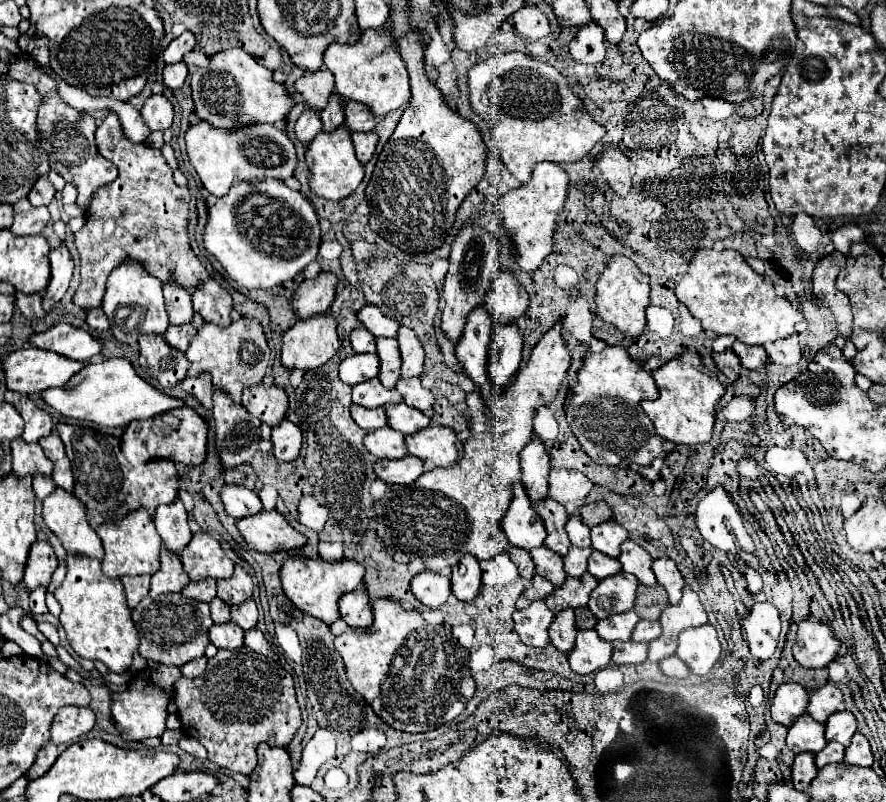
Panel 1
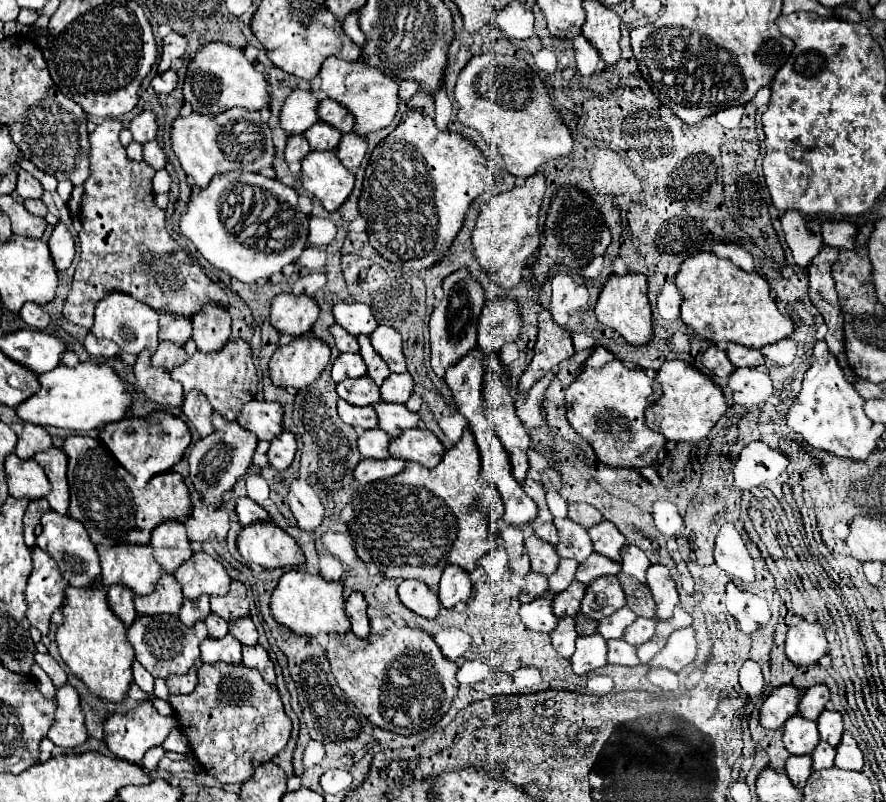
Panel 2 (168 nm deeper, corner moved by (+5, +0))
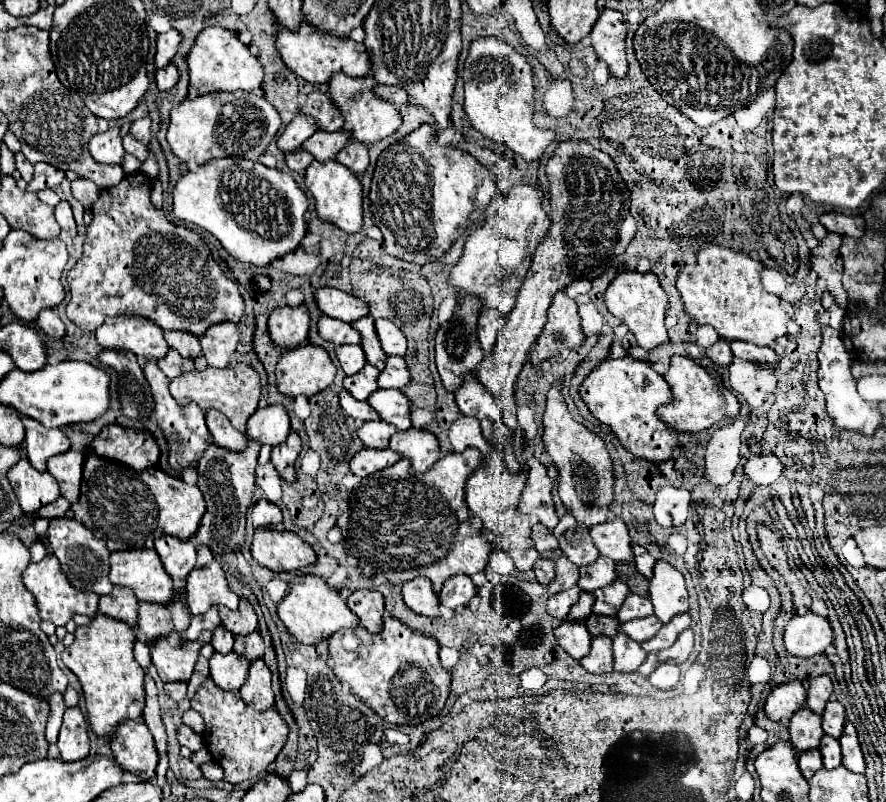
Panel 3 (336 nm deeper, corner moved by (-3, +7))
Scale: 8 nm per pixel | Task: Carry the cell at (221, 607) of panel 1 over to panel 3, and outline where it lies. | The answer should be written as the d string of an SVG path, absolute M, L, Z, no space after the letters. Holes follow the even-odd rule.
M218 626L212 636L214 650L220 654L228 654L228 652L232 652L232 644L234 644L234 636L230 636L230 632L226 632L226 628Z

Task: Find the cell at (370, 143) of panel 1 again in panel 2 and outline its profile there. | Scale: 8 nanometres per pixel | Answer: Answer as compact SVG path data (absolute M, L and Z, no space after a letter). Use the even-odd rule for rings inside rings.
M346 133L346 135L342 135L342 139L340 139L336 151L338 151L340 161L354 173L354 171L360 167L362 159L364 159L364 153L366 153L366 139L364 139L362 135Z

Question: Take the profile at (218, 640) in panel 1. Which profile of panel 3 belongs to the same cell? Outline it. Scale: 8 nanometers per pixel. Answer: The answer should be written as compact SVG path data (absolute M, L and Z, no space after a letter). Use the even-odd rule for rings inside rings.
M214 652L210 658L210 680L222 690L236 692L246 682L248 666L250 664L242 664L232 652L230 656L218 656L218 652Z

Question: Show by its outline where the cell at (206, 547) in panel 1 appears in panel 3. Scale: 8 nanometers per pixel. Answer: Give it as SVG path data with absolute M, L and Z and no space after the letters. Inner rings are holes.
M218 558L206 568L192 570L186 578L188 608L192 614L204 614L212 606L226 606L230 610L238 608L238 596L228 588L222 564Z

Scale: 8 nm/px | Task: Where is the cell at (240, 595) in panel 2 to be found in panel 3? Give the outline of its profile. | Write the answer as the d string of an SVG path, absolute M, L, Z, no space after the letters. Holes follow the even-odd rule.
M240 600L240 606L236 612L230 612L228 608L218 608L220 610L220 618L222 618L222 626L226 630L230 630L232 634L240 634L246 636L250 632L254 632L258 628L258 620L256 620L256 612L250 606L248 600Z

